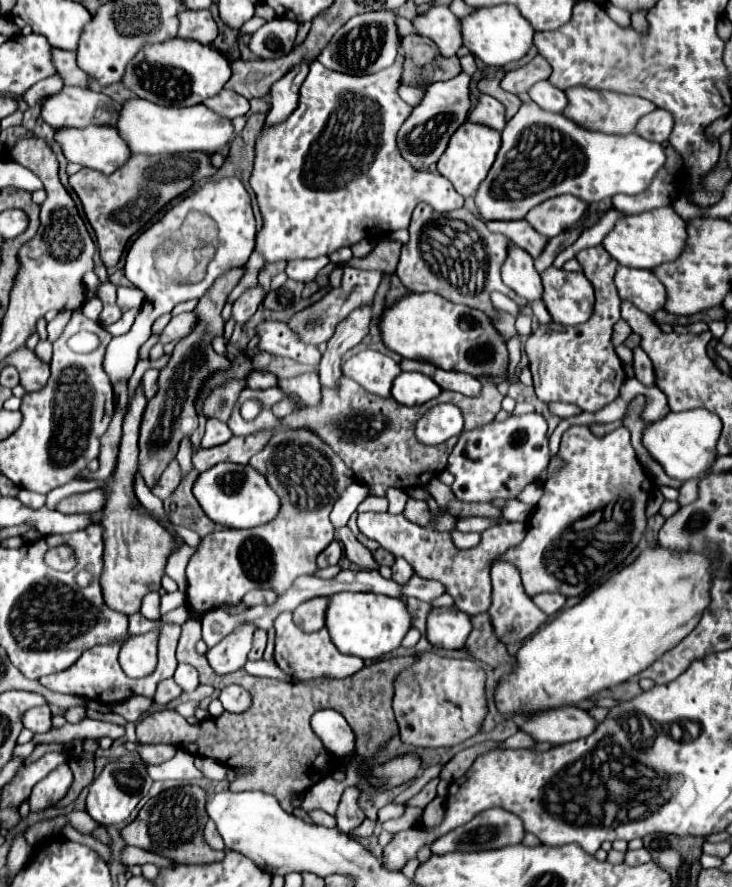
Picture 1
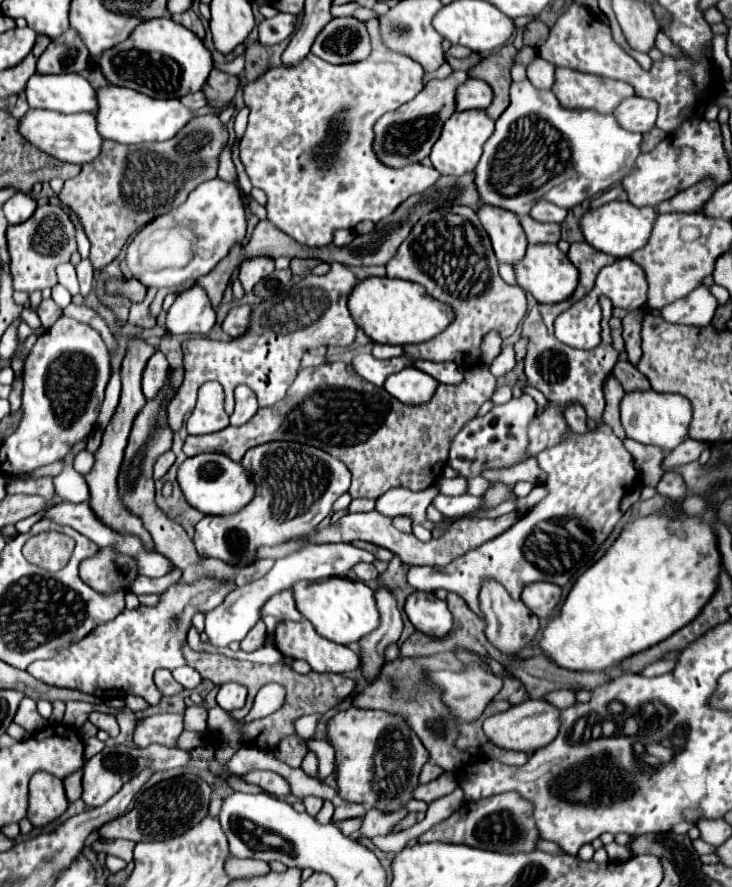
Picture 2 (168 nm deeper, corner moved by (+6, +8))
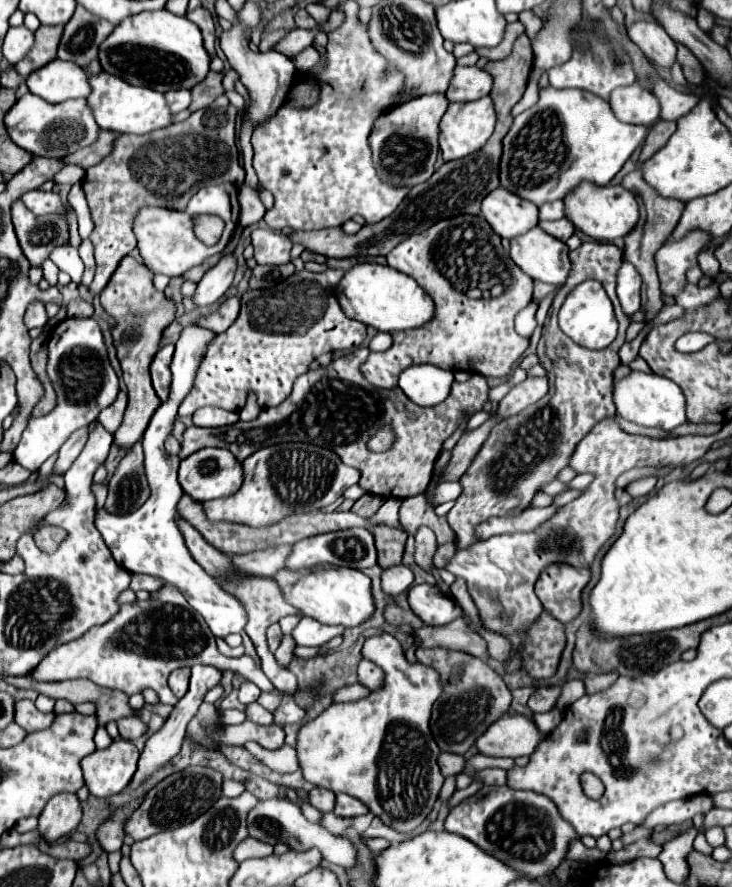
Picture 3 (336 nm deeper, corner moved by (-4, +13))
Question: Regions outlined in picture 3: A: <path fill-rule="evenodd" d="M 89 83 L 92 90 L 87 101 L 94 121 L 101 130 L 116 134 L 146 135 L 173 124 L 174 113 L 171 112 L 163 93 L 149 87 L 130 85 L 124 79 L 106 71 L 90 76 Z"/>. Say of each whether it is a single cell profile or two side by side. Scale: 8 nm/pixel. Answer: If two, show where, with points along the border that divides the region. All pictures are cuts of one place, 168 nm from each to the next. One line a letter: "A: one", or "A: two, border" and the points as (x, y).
A: one

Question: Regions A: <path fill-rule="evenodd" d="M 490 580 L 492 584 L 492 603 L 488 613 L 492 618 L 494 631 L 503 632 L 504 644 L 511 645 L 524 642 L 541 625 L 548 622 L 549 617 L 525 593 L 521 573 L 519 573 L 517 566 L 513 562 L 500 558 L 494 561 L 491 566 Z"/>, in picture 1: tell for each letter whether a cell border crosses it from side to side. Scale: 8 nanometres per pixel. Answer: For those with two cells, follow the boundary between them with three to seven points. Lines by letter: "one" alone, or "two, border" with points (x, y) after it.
A: one

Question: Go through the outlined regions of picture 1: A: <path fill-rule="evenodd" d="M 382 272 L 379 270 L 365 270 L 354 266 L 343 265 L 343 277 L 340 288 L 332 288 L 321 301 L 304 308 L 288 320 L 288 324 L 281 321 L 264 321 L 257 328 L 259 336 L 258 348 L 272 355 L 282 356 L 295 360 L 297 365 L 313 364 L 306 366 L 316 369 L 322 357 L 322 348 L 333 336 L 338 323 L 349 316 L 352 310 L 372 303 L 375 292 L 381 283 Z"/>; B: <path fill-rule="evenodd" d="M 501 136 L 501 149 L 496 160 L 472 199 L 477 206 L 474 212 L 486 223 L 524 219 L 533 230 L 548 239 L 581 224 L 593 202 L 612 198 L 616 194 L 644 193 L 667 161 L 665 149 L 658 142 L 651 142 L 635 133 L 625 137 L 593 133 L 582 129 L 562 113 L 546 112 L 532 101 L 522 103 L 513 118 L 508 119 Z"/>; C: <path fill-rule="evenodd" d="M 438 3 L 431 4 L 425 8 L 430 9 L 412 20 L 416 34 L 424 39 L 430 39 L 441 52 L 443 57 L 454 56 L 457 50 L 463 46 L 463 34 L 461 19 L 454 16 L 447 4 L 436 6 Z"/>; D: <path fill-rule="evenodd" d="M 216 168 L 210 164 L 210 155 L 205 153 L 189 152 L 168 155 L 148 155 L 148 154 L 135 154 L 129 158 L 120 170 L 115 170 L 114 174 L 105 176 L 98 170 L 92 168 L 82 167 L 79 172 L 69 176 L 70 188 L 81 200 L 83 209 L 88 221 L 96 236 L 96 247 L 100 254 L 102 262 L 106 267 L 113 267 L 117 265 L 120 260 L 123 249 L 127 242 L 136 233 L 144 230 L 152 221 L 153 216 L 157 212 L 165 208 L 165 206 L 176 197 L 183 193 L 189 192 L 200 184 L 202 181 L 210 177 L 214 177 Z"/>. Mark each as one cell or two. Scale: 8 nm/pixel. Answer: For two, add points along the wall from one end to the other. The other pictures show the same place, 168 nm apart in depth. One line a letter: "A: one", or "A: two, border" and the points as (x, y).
A: two, border (287, 325), (304, 341), (320, 347)
B: two, border (590, 204), (573, 193), (563, 193), (540, 201), (524, 218)
C: one
D: one

